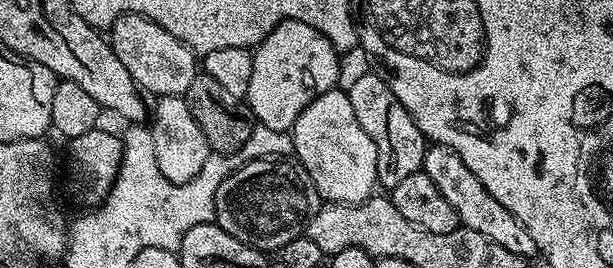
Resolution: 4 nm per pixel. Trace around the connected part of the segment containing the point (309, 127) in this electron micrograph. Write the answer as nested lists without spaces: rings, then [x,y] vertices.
[[[333,89],[318,94],[315,99],[301,112],[290,130],[294,143],[294,153],[300,165],[310,177],[315,192],[328,203],[358,205],[373,196],[377,186],[376,145],[368,138],[368,133],[356,119],[349,94],[341,89]]]

